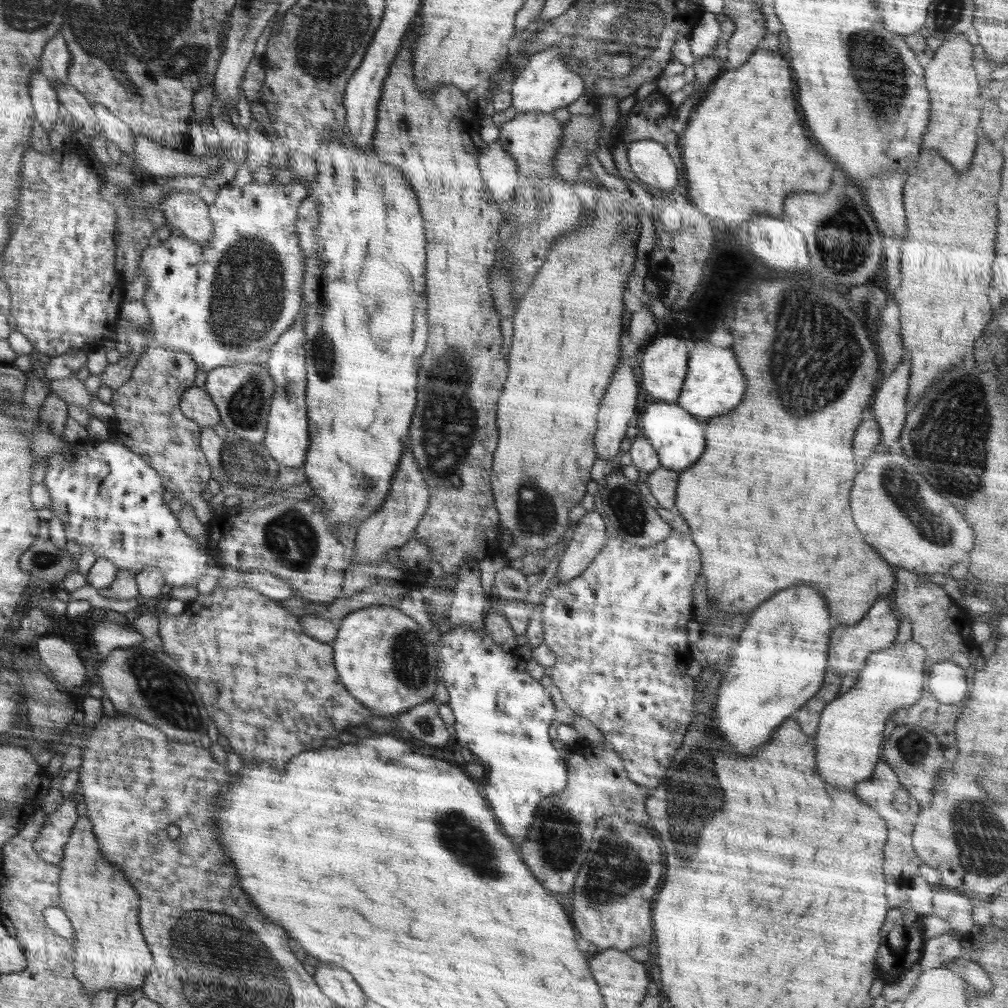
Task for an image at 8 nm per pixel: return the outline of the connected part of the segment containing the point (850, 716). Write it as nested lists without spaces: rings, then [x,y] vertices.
[[[914,639],[904,643],[893,643],[886,650],[872,654],[866,662],[866,668],[862,670],[856,684],[845,692],[838,695],[830,702],[821,713],[816,738],[816,762],[818,772],[826,782],[832,782],[836,788],[856,788],[858,782],[864,782],[874,772],[876,763],[880,761],[884,736],[884,725],[892,715],[901,709],[910,709],[926,689],[926,650],[916,644]]]

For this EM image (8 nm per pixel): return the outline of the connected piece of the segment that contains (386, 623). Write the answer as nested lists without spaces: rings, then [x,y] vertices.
[[[374,605],[367,606],[350,614],[347,614],[337,623],[337,637],[333,644],[333,662],[336,668],[336,672],[338,675],[338,679],[348,690],[350,690],[350,694],[356,698],[356,700],[360,700],[366,708],[370,708],[374,714],[388,716],[388,714],[402,714],[406,712],[406,710],[410,710],[410,708],[414,708],[420,704],[426,704],[426,702],[432,702],[435,697],[435,690],[438,684],[438,659],[434,658],[434,640],[430,636],[429,632],[422,628],[420,624],[416,623],[414,619],[408,617],[404,614],[398,607],[396,606],[384,606],[384,605]]]

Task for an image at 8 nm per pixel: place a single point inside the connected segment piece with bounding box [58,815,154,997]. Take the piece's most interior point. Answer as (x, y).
(102, 906)

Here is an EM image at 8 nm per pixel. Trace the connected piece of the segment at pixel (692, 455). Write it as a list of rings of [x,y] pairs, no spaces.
[[[658,402],[646,408],[642,422],[638,422],[644,428],[645,436],[651,442],[651,446],[659,458],[659,466],[664,468],[683,471],[704,452],[704,424],[700,424],[693,414],[688,414],[677,402],[668,404],[668,402]]]

